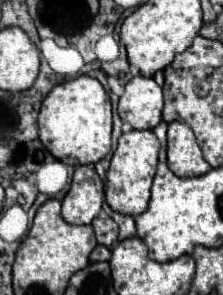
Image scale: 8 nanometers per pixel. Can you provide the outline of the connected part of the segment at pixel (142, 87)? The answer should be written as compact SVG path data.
M134 77L119 98L118 115L122 121L128 121L132 129L154 129L162 121L162 87L152 77Z

